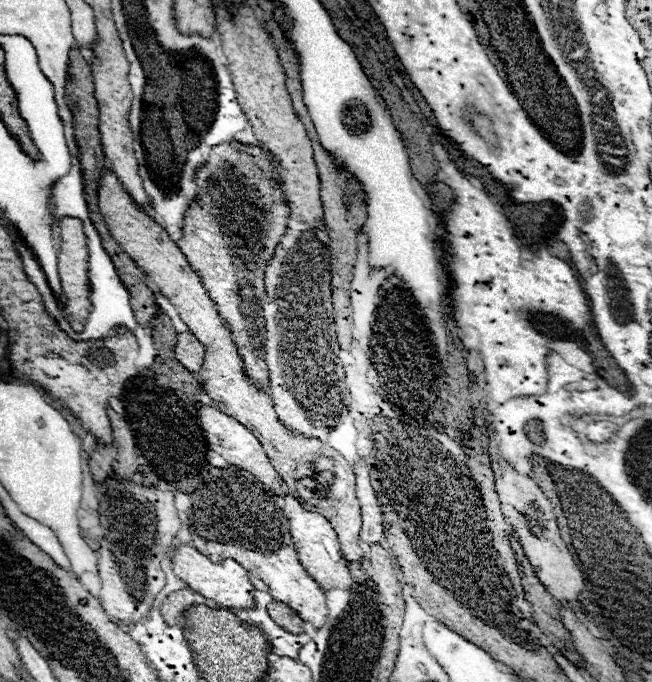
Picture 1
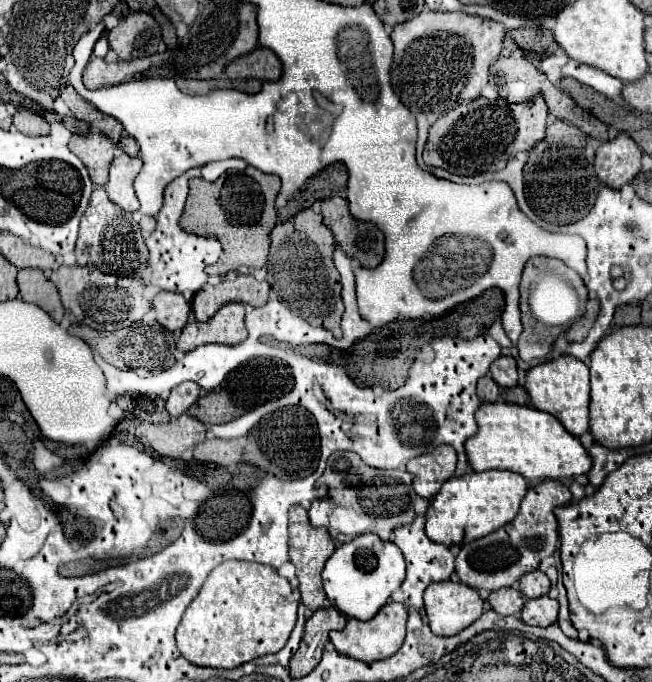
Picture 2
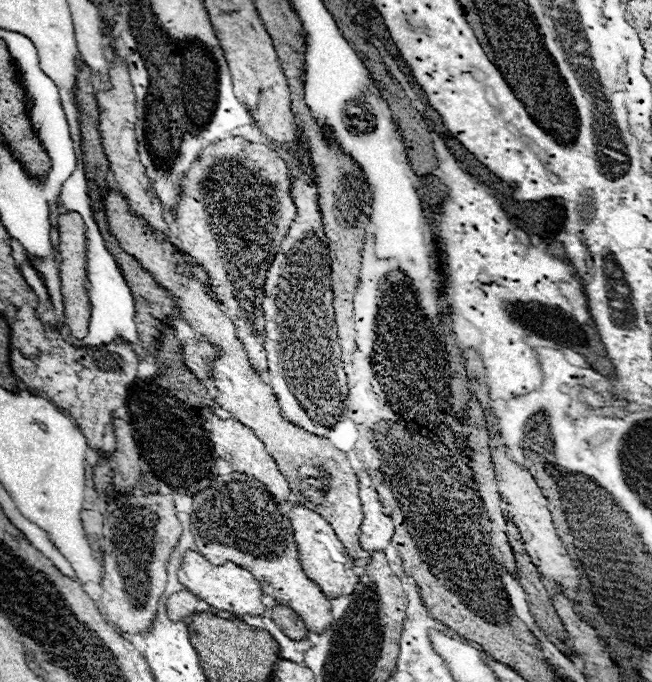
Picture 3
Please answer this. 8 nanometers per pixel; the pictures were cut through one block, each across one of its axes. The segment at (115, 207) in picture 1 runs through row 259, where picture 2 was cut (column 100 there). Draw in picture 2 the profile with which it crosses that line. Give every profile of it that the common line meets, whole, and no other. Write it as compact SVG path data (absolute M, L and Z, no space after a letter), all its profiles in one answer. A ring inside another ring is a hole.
M90 130L88 134L74 134L70 138L70 150L74 154L80 154L78 158L84 162L92 182L98 186L104 186L108 182L108 166L114 158L114 148L116 146L108 136L102 136L102 132L94 130Z

